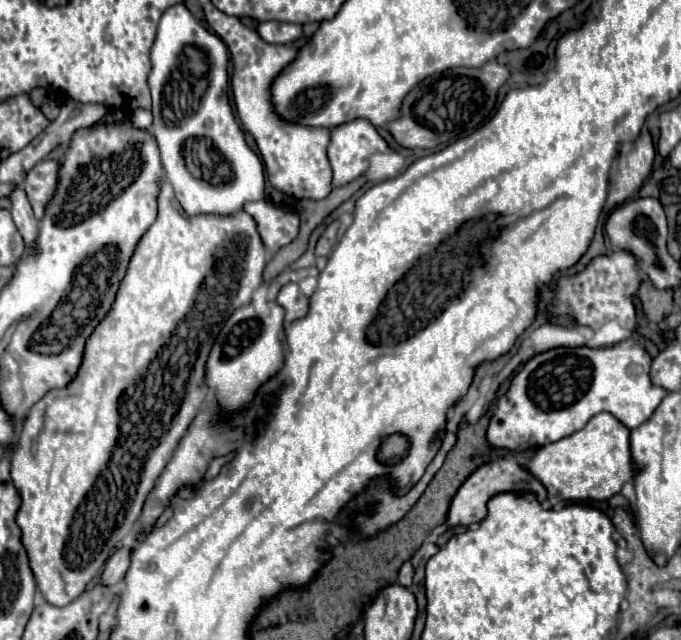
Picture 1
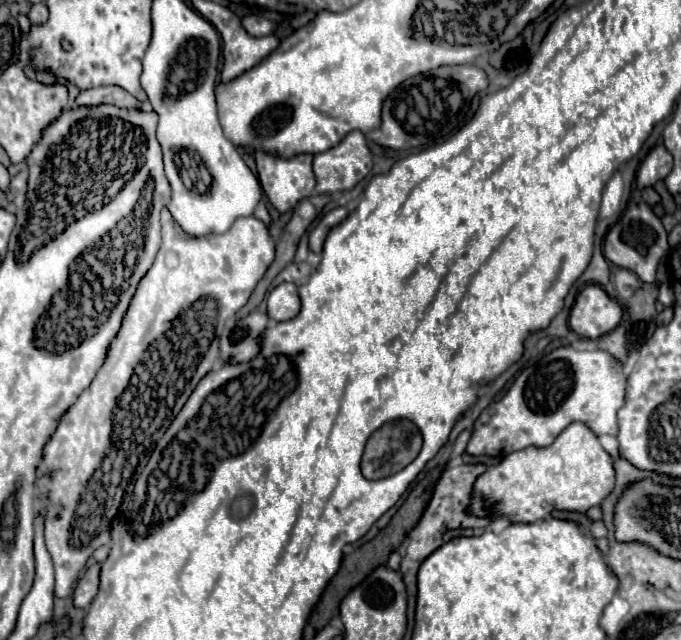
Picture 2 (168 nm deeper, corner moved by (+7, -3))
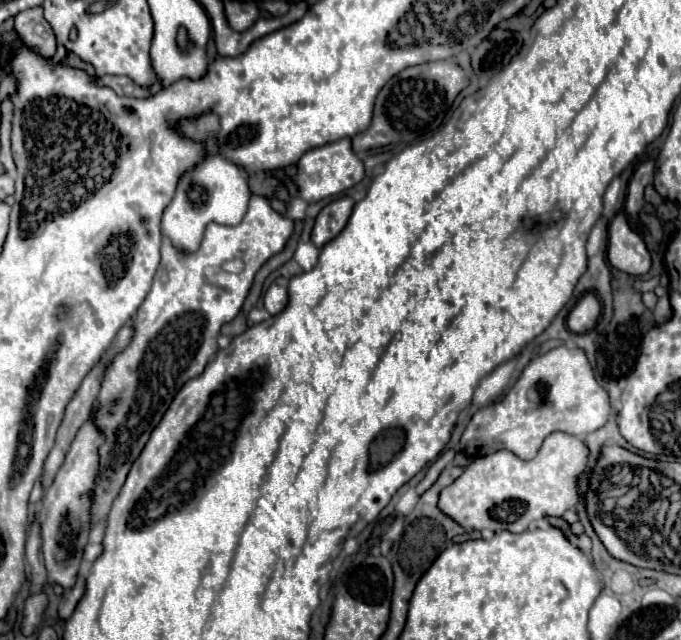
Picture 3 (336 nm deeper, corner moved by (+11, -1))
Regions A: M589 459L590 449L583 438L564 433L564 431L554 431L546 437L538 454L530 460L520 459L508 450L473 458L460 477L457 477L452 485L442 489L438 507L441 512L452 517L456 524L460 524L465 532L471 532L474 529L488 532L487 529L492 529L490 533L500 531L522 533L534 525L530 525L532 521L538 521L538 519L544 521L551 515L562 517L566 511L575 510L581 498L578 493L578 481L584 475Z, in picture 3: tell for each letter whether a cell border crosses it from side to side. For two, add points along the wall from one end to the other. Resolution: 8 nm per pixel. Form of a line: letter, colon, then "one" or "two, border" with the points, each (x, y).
A: one

